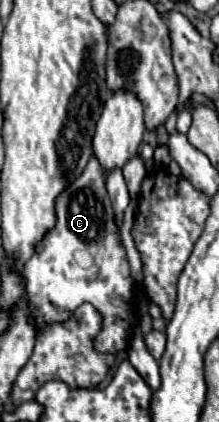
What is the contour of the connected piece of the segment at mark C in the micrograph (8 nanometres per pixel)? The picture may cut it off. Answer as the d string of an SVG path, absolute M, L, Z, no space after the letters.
M92 157L90 161L88 161L88 165L86 165L86 169L84 169L84 173L58 197L58 201L56 201L56 215L58 215L58 223L56 223L56 227L54 227L54 231L50 231L50 233L46 233L46 237L36 245L36 251L34 251L34 255L32 255L32 259L24 265L24 285L26 285L26 293L28 293L28 299L30 299L30 313L32 313L32 319L36 321L38 325L38 333L40 329L47 325L48 323L54 323L54 321L66 321L72 313L74 313L74 309L80 305L80 303L92 303L96 309L98 309L98 313L102 315L102 319L104 319L104 327L102 327L102 331L100 331L100 349L102 349L102 353L118 353L118 351L122 351L122 349L126 349L128 347L128 331L136 325L136 313L134 313L134 293L132 293L132 279L130 279L130 267L128 267L128 259L126 259L126 251L124 251L124 247L122 247L122 243L120 243L120 233L118 233L118 227L114 225L114 215L112 215L112 205L110 205L110 199L108 199L108 193L106 193L106 181L104 181L104 173L102 173L102 167L100 167L100 163Z

